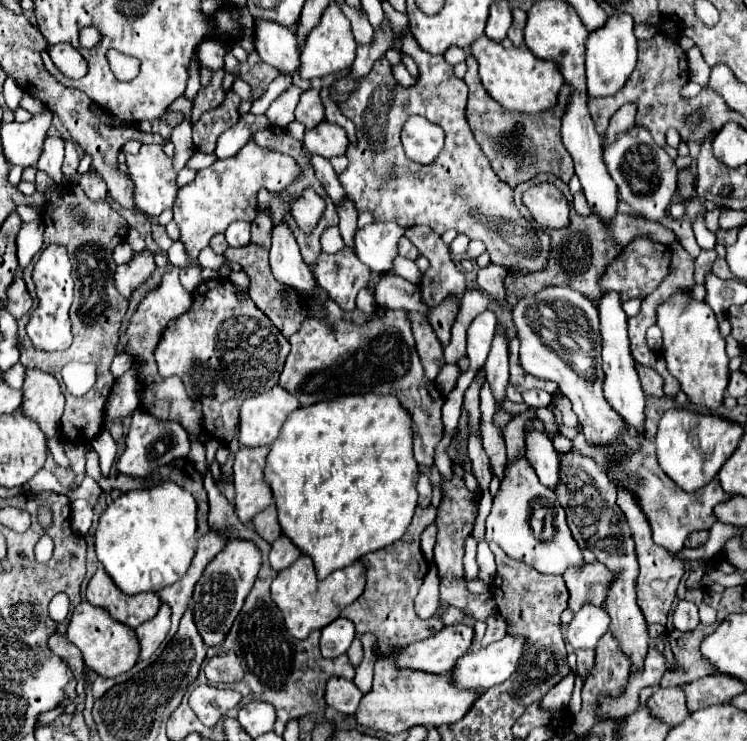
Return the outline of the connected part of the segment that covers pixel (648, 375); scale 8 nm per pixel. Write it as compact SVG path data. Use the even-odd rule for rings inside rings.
M635 363L637 367L637 373L641 377L641 385L643 385L643 391L649 395L649 397L657 397L657 399L663 399L665 393L663 393L663 379L659 377L659 373L655 373L655 369L647 369L639 363Z

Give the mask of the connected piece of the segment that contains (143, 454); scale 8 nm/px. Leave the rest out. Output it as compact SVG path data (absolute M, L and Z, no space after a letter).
M139 407L131 415L131 427L129 427L127 437L125 437L125 451L117 459L115 467L123 475L137 477L137 479L147 479L157 467L167 465L173 459L187 457L187 453L189 453L189 439L187 439L185 429L179 423L159 421L153 415L149 415L145 409Z

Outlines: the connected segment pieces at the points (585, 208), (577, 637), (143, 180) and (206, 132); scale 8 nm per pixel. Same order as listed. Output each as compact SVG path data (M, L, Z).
M583 191L575 193L573 197L575 197L573 207L575 207L575 211L577 211L579 215L591 215L591 213L593 213L593 211L591 211L591 207L589 207L589 203L587 203L587 199L585 199L585 195L583 195Z
M585 603L567 627L567 641L575 649L593 649L599 637L609 629L609 623L611 619L605 609Z
M141 145L141 151L137 155L127 155L127 173L133 181L133 203L137 211L155 219L163 209L173 205L177 195L177 173L173 171L171 159L163 153L161 145Z
M231 89L225 95L225 101L211 109L205 111L199 121L193 125L193 143L195 149L201 153L213 153L215 151L215 141L217 137L233 127L239 119L239 95L235 95Z

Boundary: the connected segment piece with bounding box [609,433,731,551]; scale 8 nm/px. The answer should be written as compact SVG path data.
M631 433L631 435L639 439L641 451L631 451L629 459L623 461L623 465L619 465L619 469L615 469L615 473L609 473L609 477L611 477L613 485L619 485L619 481L623 481L623 485L627 485L627 489L635 489L635 493L639 493L639 505L647 513L651 527L653 527L653 541L665 549L681 551L685 537L689 533L709 529L717 521L713 507L721 501L727 501L731 495L721 489L717 479L713 479L711 483L707 483L705 487L701 487L699 491L693 491L693 493L679 489L679 485L671 477L667 477L667 473L661 469L661 465L657 461L655 445L649 439L639 437L637 433Z

